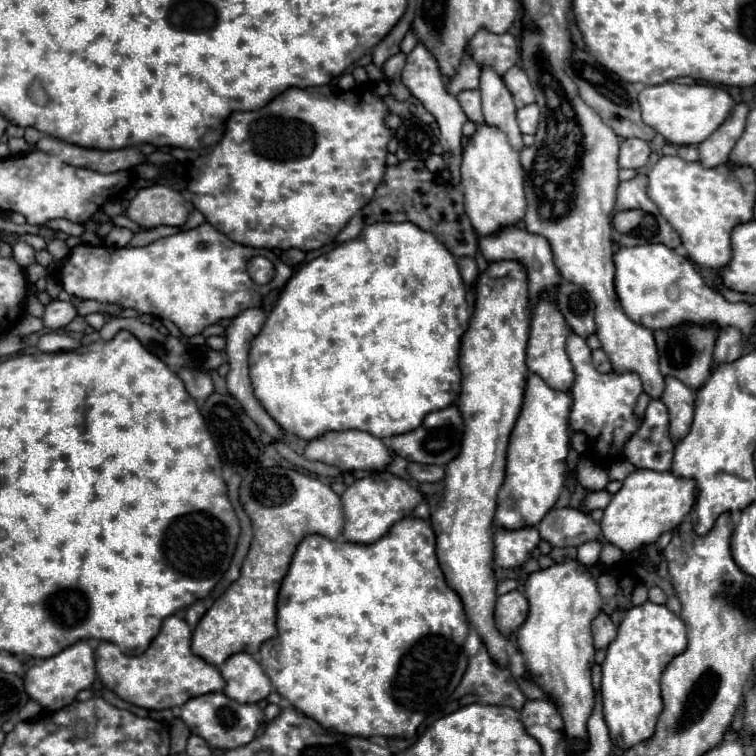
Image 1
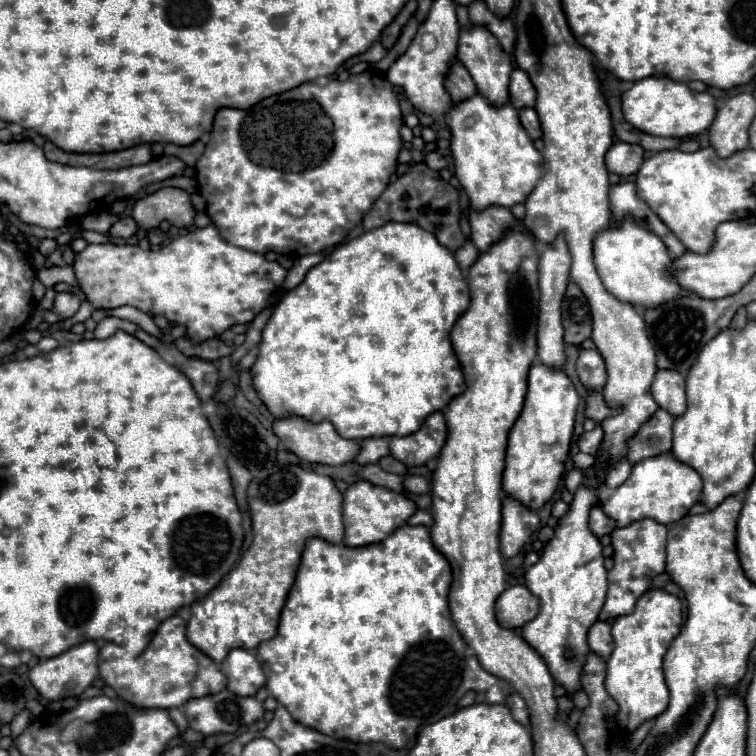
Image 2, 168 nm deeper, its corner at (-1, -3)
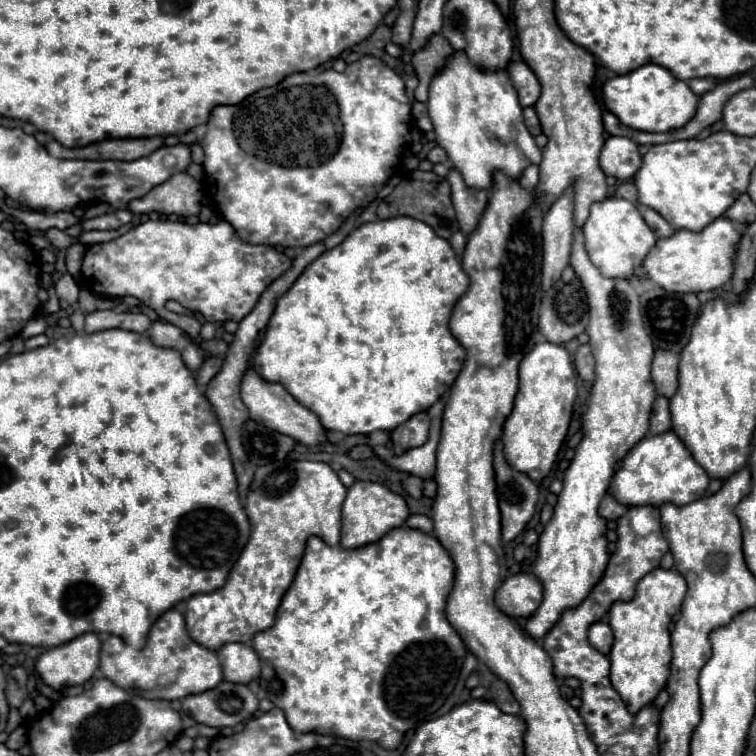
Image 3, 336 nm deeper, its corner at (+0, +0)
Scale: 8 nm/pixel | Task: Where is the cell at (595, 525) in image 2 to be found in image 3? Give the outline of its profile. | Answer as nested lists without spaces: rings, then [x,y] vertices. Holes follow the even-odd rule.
[[[608,493],[606,497],[604,497],[604,501],[602,501],[602,505],[600,505],[600,515],[604,517],[604,519],[618,519],[618,517],[622,517],[622,513],[626,513],[626,505],[622,505],[622,503],[618,503],[614,497],[612,497],[612,493]]]

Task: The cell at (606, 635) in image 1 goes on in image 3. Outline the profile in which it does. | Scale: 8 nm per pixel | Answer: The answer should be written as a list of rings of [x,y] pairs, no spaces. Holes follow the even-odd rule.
[[[594,623],[588,631],[588,639],[594,649],[598,649],[602,655],[608,655],[612,649],[612,629],[608,623]]]

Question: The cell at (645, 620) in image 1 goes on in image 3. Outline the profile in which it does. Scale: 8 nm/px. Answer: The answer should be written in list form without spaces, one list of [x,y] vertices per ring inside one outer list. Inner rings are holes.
[[[656,567],[650,573],[646,573],[638,583],[636,583],[636,593],[630,601],[616,601],[608,613],[610,627],[614,631],[614,645],[610,651],[610,681],[614,689],[620,693],[624,703],[628,705],[630,713],[638,713],[644,705],[652,703],[656,695],[666,687],[666,681],[670,677],[670,661],[672,661],[672,647],[670,647],[670,621],[672,615],[678,613],[682,599],[686,595],[686,579],[682,573],[676,569],[664,569]]]

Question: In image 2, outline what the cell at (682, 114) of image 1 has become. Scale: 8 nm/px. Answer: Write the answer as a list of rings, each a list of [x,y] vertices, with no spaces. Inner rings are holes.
[[[645,78],[623,94],[623,114],[635,128],[663,138],[691,138],[705,132],[715,120],[715,100],[707,92],[693,92],[687,84],[671,78]]]

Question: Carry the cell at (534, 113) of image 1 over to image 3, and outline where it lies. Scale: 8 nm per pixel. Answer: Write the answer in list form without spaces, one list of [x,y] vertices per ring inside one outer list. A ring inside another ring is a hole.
[[[526,107],[524,109],[524,121],[526,121],[526,127],[532,135],[540,135],[542,133],[542,127],[540,127],[540,121],[538,121],[538,115],[534,111],[534,107]]]

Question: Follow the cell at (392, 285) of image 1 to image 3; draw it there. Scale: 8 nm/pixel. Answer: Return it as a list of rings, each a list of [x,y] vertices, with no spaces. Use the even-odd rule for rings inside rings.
[[[394,217],[394,219],[378,219],[378,221],[364,223],[358,229],[354,229],[338,247],[328,249],[318,259],[314,259],[298,277],[298,281],[278,299],[272,315],[272,325],[268,323],[266,335],[256,351],[254,369],[266,381],[282,383],[286,391],[300,405],[306,405],[306,409],[318,415],[318,419],[328,431],[340,431],[344,435],[370,435],[374,431],[392,431],[398,425],[402,425],[406,419],[410,419],[414,413],[430,409],[450,389],[450,385],[458,377],[466,351],[450,333],[448,317],[452,313],[454,303],[466,289],[468,289],[468,277],[462,271],[462,265],[456,259],[454,249],[446,239],[438,237],[434,229],[430,229],[430,225],[412,217]]]

